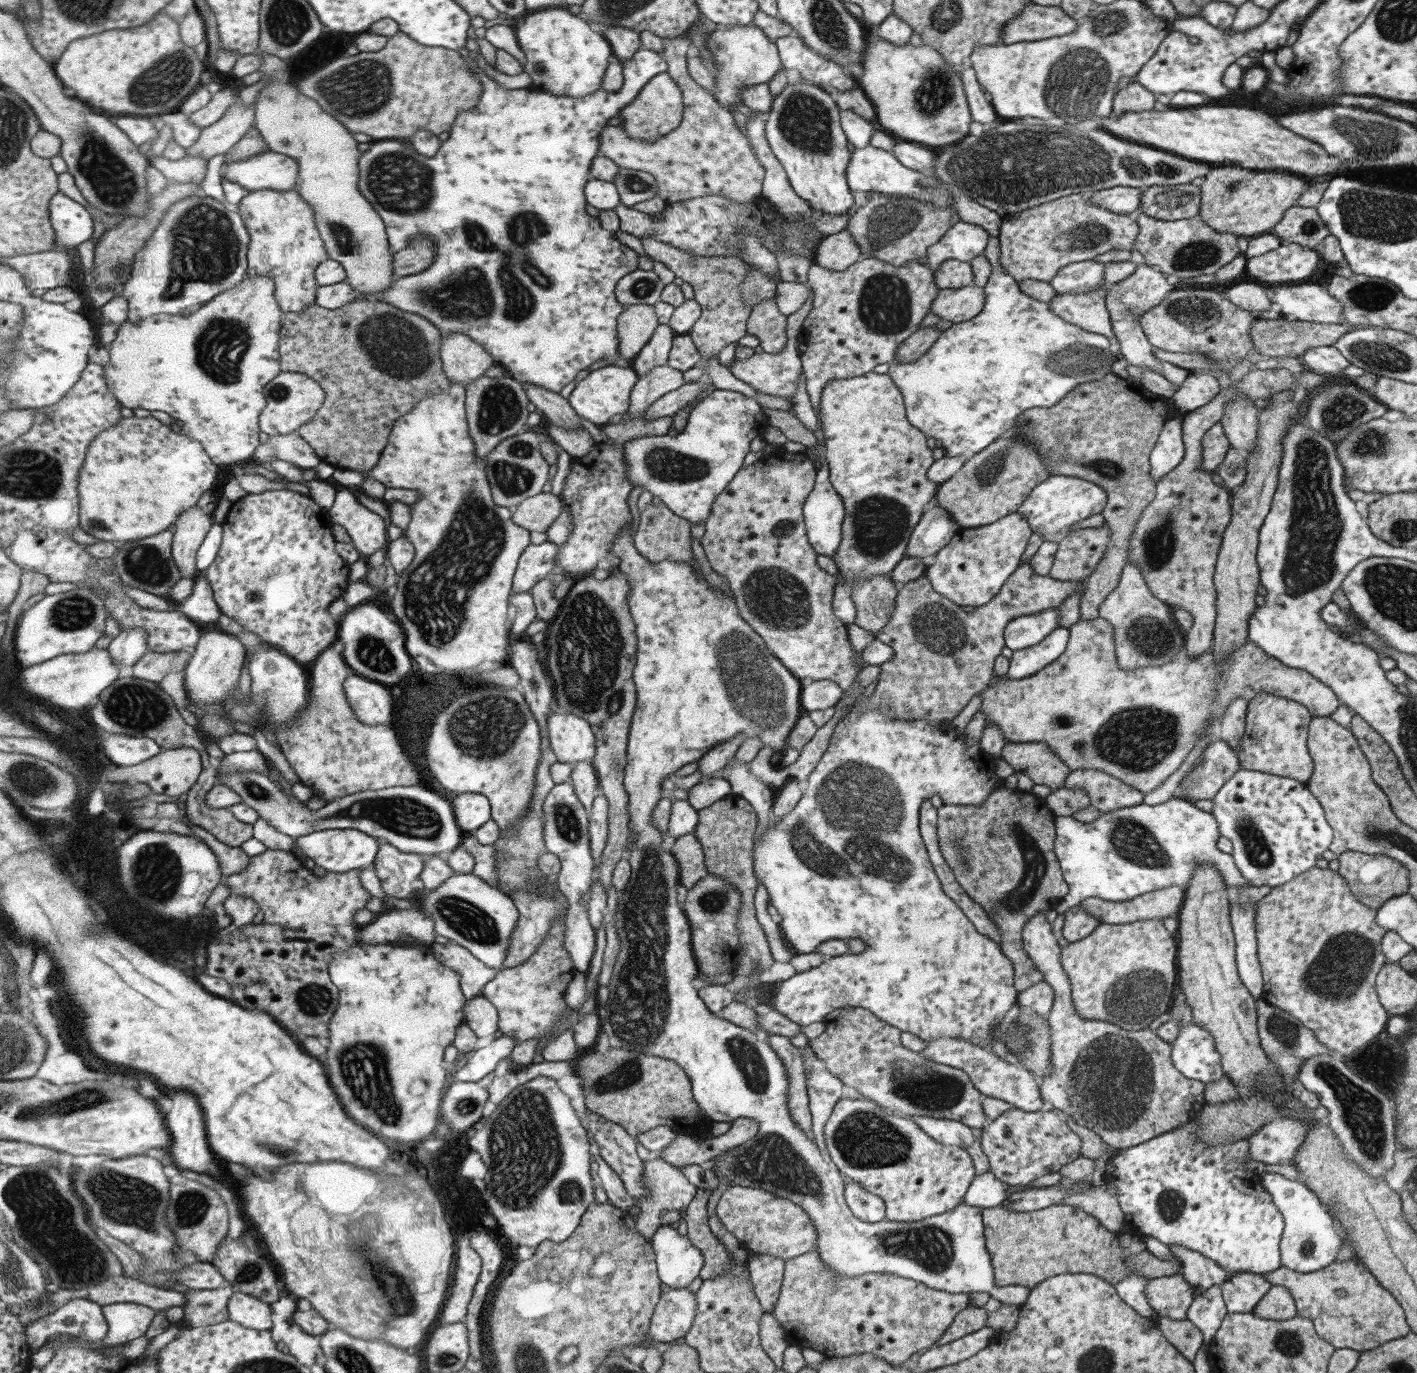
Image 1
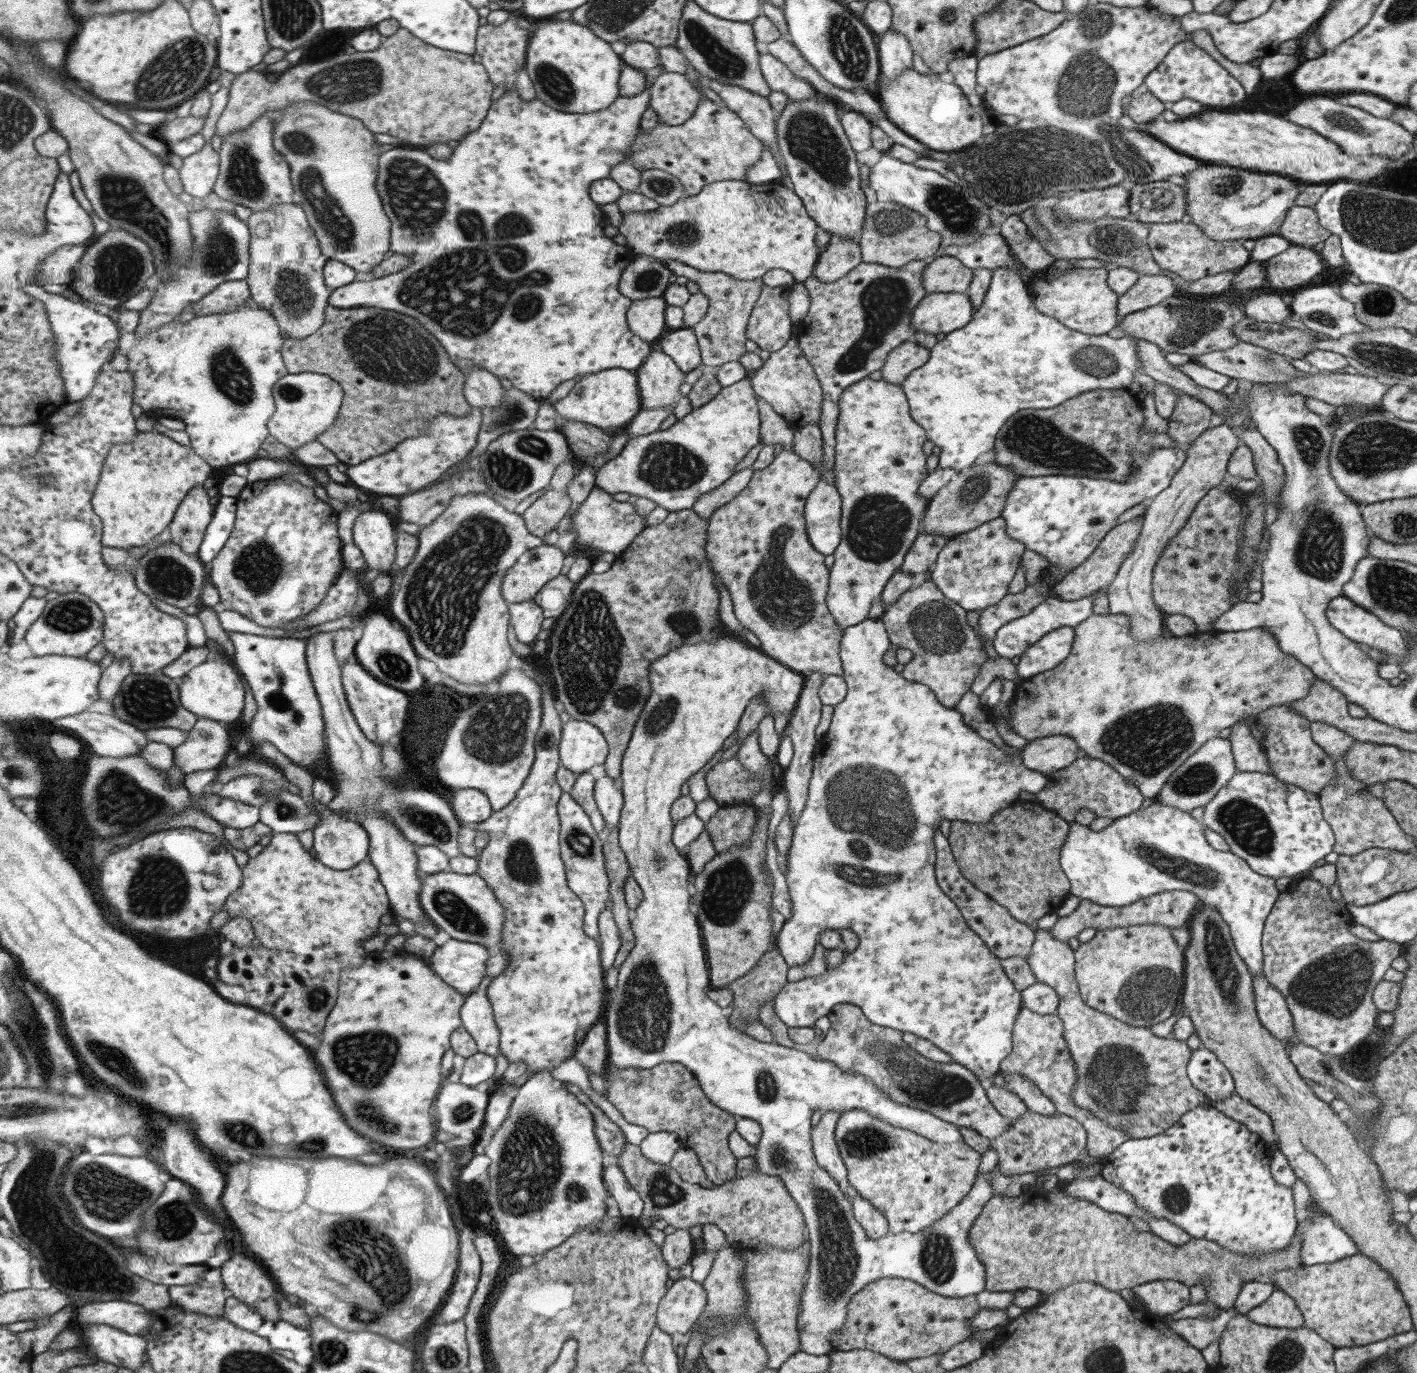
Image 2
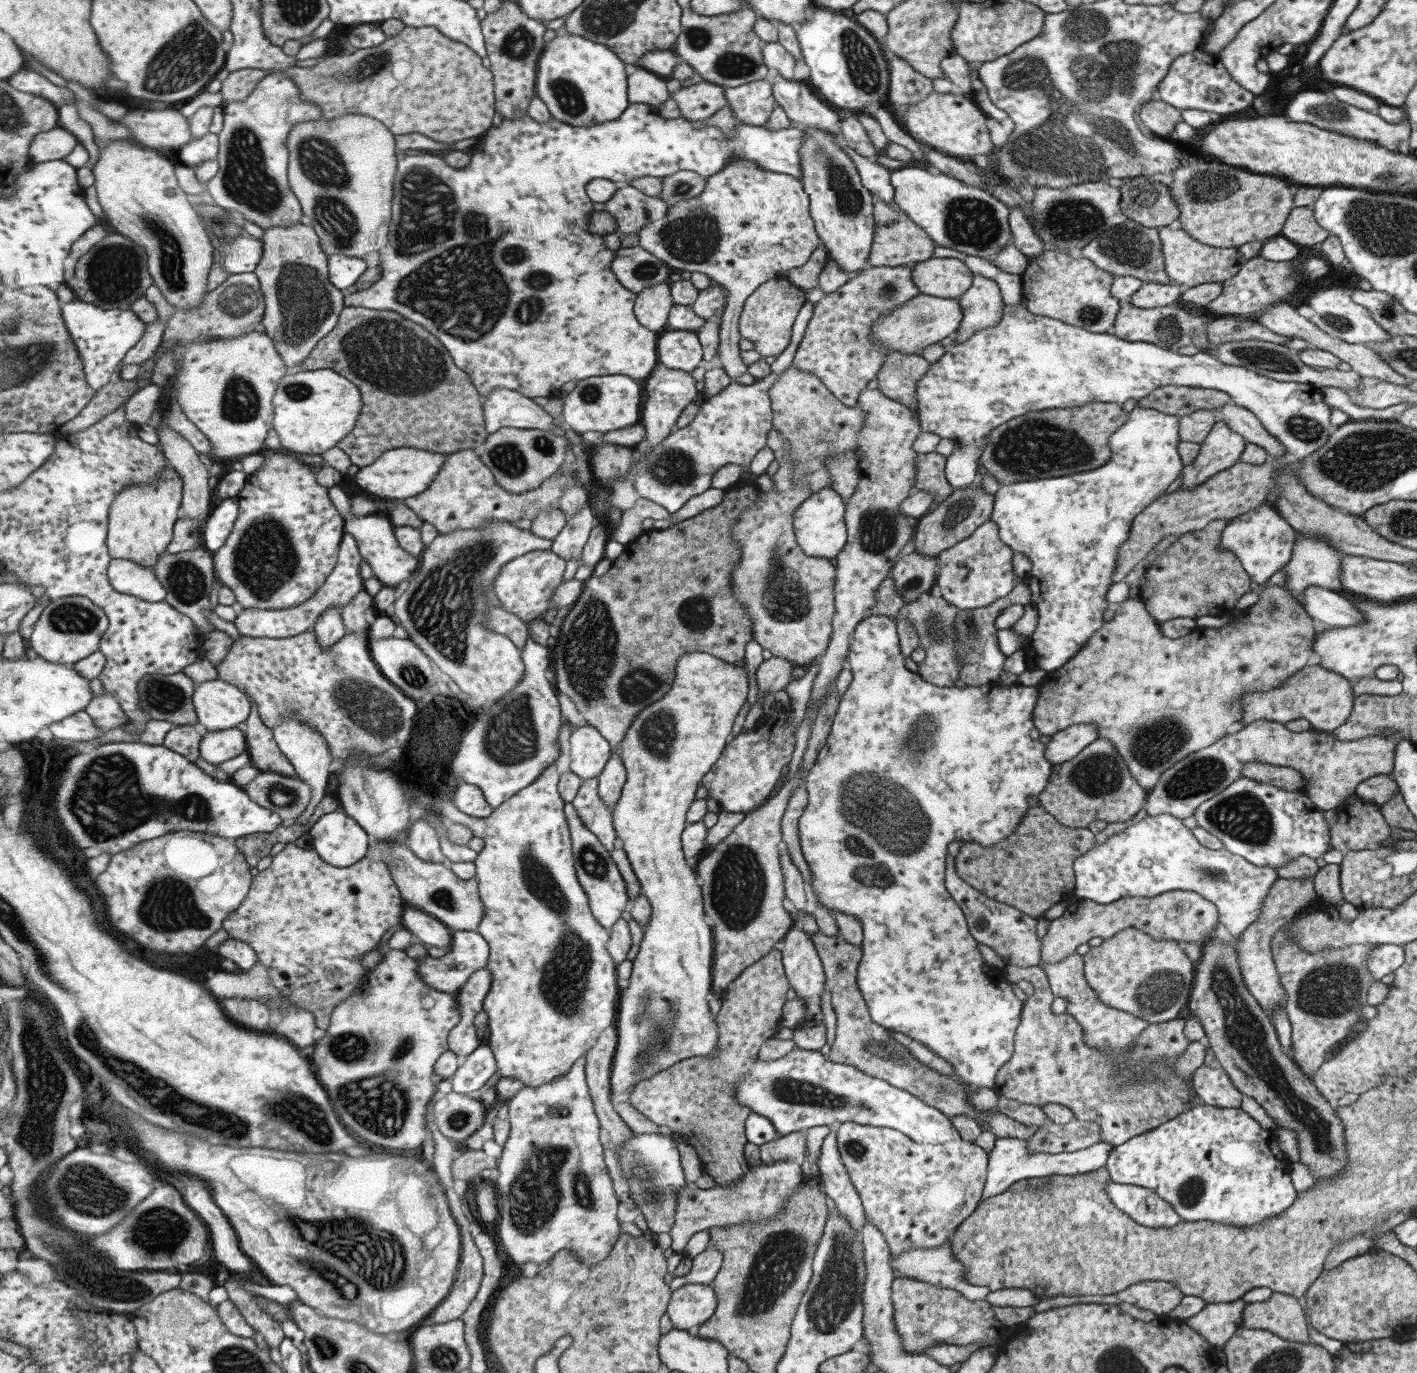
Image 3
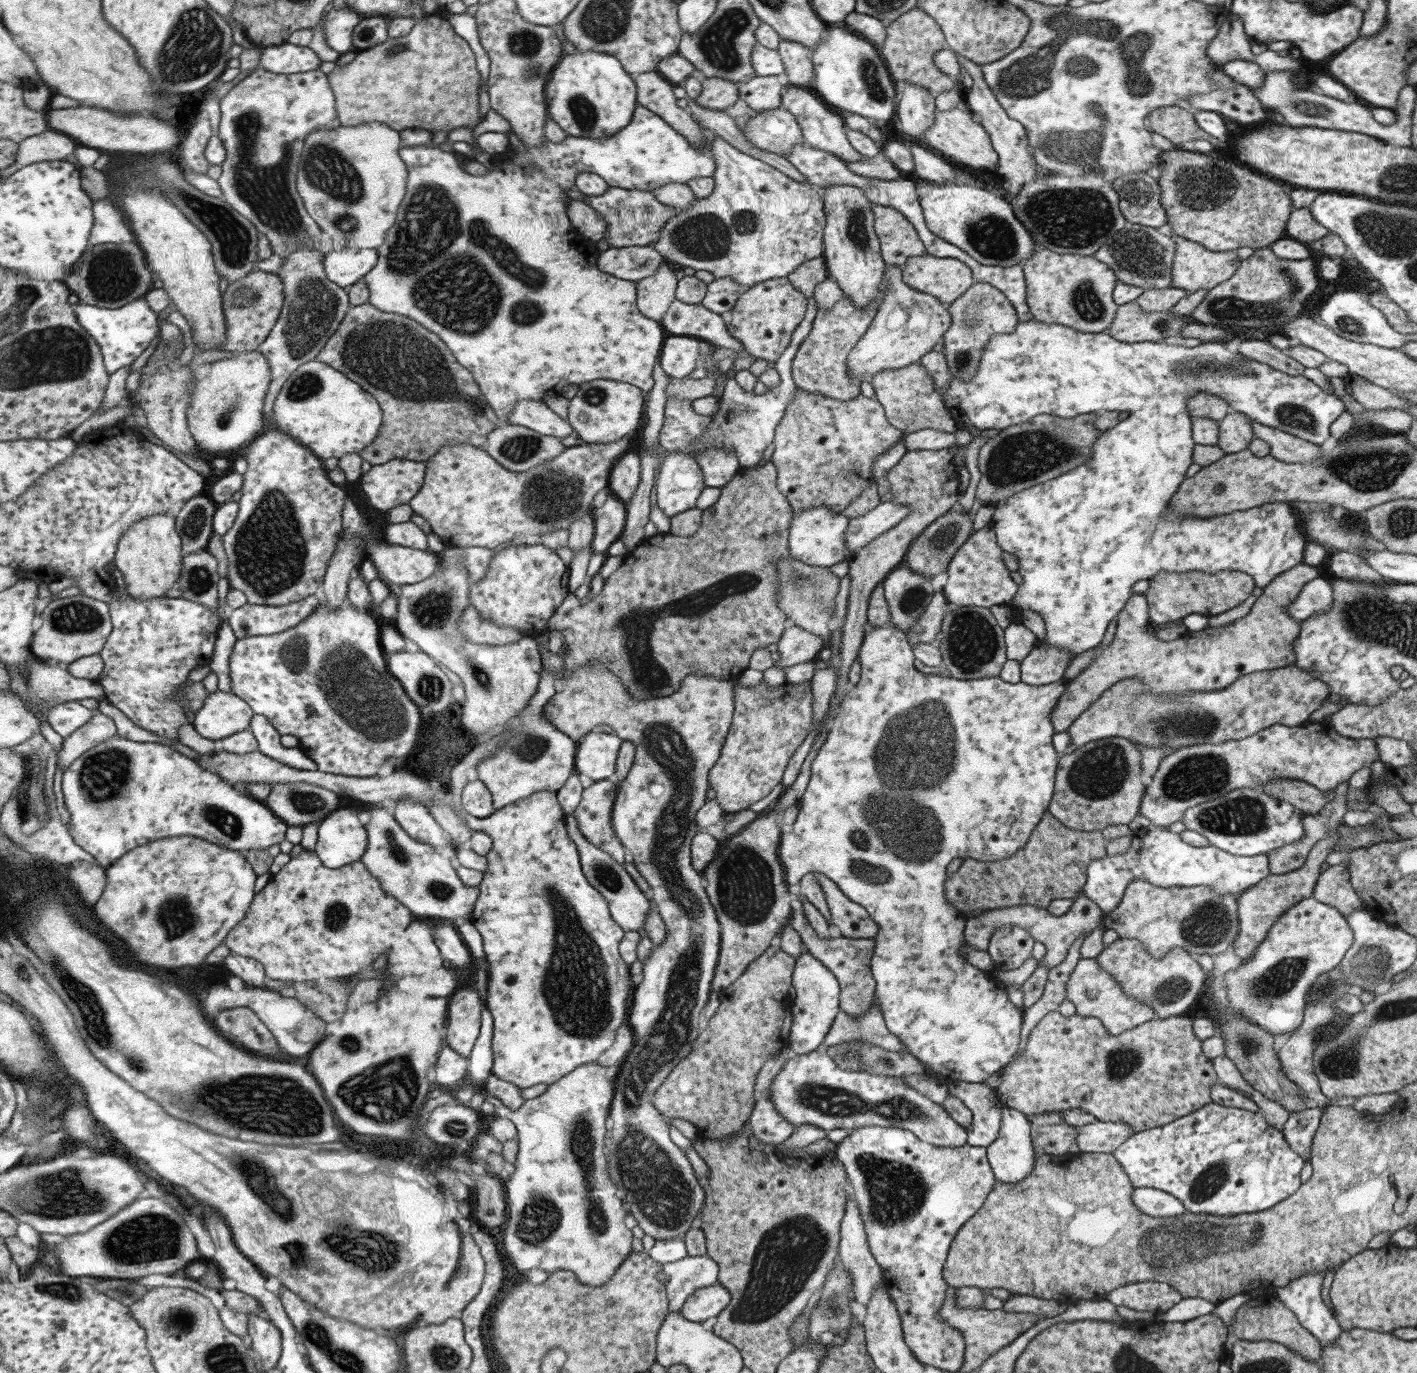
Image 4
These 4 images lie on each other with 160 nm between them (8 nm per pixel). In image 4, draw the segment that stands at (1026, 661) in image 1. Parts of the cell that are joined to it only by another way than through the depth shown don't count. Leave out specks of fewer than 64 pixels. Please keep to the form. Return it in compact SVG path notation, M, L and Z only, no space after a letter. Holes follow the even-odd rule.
M1035 320L1017 322L1013 332L1009 334L991 335L991 339L987 341L984 350L981 352L981 359L979 359L979 365L977 365L977 369L975 369L975 374L970 380L958 380L958 378L954 376L951 376L951 378L952 380L949 381L948 387L944 392L939 392L939 396L941 396L942 403L949 416L953 416L959 422L960 426L965 429L970 425L979 431L989 429L1001 431L1001 429L1007 426L1015 424L1020 426L1022 422L1039 414L1051 414L1059 418L1067 419L1087 413L1127 412L1126 418L1118 421L1113 428L1105 430L1105 432L1099 436L1098 440L1095 440L1091 445L1092 451L1090 459L1087 459L1079 466L1051 480L1045 480L1041 484L1024 488L1008 496L1005 500L999 500L998 503L993 504L994 514L991 516L988 526L995 535L997 546L999 546L1002 551L1007 551L1017 559L1017 564L1019 564L1017 573L1021 575L1021 584L1018 584L1016 593L1008 604L1012 622L1021 623L1021 614L1024 610L1035 612L1044 622L1044 639L1048 645L1069 651L1075 655L1097 646L1103 638L1105 630L1107 630L1107 624L1117 618L1118 612L1123 608L1125 601L1132 595L1132 586L1139 580L1150 579L1160 571L1173 573L1198 571L1215 574L1221 570L1233 570L1251 576L1254 586L1263 588L1267 586L1275 576L1278 576L1281 572L1286 572L1289 568L1293 568L1296 564L1302 562L1305 534L1303 534L1303 530L1301 530L1300 520L1297 516L1298 511L1289 505L1288 501L1265 503L1261 506L1248 508L1246 511L1235 511L1206 519L1178 517L1173 513L1168 513L1170 510L1167 506L1170 496L1175 494L1177 487L1184 479L1183 475L1185 474L1185 470L1187 470L1187 467L1192 463L1192 450L1195 443L1191 440L1192 418L1188 415L1186 409L1186 402L1190 396L1198 392L1212 394L1224 400L1235 411L1243 413L1250 420L1258 424L1273 428L1274 430L1281 430L1281 432L1285 432L1291 436L1297 436L1299 440L1305 440L1307 443L1321 446L1321 444L1330 439L1328 435L1329 426L1333 420L1339 416L1339 413L1344 410L1344 407L1340 399L1335 395L1324 393L1312 380L1302 375L1289 376L1283 374L1283 372L1277 372L1277 370L1269 368L1267 364L1253 362L1253 360L1237 354L1235 348L1231 349L1230 343L1221 341L1199 343L1193 347L1185 347L1182 343L1173 345L1171 341L1139 341L1126 343L1119 342L1107 336L1107 334L1078 332L1074 329L1063 327L1062 325L1035 322Z

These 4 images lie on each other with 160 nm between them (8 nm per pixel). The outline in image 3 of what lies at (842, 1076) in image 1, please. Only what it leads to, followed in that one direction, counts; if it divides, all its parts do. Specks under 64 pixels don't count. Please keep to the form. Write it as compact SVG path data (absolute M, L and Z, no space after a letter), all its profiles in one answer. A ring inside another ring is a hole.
M819 929L814 934L807 935L812 940L820 958L825 988L830 992L830 1003L836 1018L835 1038L826 1056L830 1061L849 1064L863 1074L879 1077L891 1086L903 1089L916 1099L922 1100L927 1106L936 1108L946 1117L967 1115L979 1126L985 1125L995 1138L1029 1138L1038 1129L1033 1125L1021 1124L997 1111L976 1110L968 1100L969 1083L961 1080L954 1073L939 1074L928 1066L923 1066L905 1047L900 1046L890 1037L889 1030L875 1024L870 1019L866 1002L856 984L857 965L862 955L860 947L845 942L839 936L825 936Z

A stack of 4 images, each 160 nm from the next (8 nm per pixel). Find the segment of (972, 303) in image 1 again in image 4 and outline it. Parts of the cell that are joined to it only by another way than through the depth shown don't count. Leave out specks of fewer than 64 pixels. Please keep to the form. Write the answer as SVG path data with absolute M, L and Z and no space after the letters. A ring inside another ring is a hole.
M886 265L885 292L881 304L877 306L875 317L867 331L861 336L847 356L847 373L863 380L887 369L899 369L914 364L931 351L947 328L951 326L951 316L947 306L941 305L935 297L909 288L902 281L902 267Z

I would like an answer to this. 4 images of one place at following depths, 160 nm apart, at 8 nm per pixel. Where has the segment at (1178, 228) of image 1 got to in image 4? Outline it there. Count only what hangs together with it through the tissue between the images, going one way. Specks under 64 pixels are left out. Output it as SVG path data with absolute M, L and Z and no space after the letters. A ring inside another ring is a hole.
M1172 236L1176 242L1172 258L1170 286L1193 293L1200 288L1209 291L1227 280L1240 265L1240 259L1235 251L1211 252L1205 247Z

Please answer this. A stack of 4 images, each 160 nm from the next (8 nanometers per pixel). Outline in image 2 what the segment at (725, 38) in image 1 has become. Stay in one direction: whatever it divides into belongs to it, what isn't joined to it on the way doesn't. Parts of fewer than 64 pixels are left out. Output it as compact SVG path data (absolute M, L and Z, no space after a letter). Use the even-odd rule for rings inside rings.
M758 53L762 77L768 84L770 91L783 93L788 100L815 100L818 99L817 92L812 86L796 77L771 53Z

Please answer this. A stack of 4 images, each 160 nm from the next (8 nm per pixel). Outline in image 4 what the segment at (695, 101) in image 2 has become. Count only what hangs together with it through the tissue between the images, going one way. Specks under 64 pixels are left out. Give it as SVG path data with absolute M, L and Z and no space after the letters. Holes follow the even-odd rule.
M703 77L703 93L695 99L701 106L718 111L727 110L739 100L740 84L721 77Z

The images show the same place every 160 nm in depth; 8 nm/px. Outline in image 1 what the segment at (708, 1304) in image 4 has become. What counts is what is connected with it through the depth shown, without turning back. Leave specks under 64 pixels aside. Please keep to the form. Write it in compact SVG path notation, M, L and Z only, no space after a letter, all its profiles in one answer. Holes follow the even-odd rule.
M689 1288L662 1294L652 1318L649 1335L661 1342L680 1342L693 1328L698 1313L697 1293Z

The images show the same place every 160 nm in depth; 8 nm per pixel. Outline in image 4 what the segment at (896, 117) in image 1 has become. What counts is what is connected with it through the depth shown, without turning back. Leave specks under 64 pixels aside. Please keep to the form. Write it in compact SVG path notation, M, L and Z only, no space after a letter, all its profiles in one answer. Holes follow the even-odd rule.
M962 104L949 111L934 111L934 121L924 132L923 144L930 148L931 152L941 152L949 160L955 160L957 164L969 168L994 170L998 162L997 153L992 149L987 133Z

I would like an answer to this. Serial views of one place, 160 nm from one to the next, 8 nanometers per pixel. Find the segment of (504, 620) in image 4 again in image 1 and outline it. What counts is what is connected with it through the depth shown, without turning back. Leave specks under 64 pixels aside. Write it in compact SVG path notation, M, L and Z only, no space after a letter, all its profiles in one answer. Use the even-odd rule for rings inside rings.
M545 541L526 548L515 574L515 593L529 593L538 582L551 577L555 572L559 547L553 542Z

